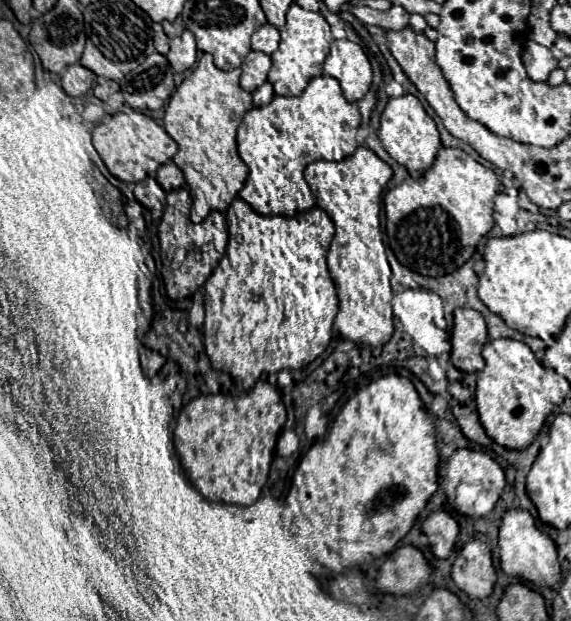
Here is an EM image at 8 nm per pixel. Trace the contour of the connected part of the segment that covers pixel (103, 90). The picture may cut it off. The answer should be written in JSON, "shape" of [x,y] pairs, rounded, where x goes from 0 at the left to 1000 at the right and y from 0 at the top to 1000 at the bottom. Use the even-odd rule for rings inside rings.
{"shape":[[[191,127],[173,130],[173,134],[166,137],[166,156],[177,159],[177,163],[187,163],[191,153],[201,150],[201,147],[208,147],[208,137],[205,137],[201,130],[191,130]]]}

